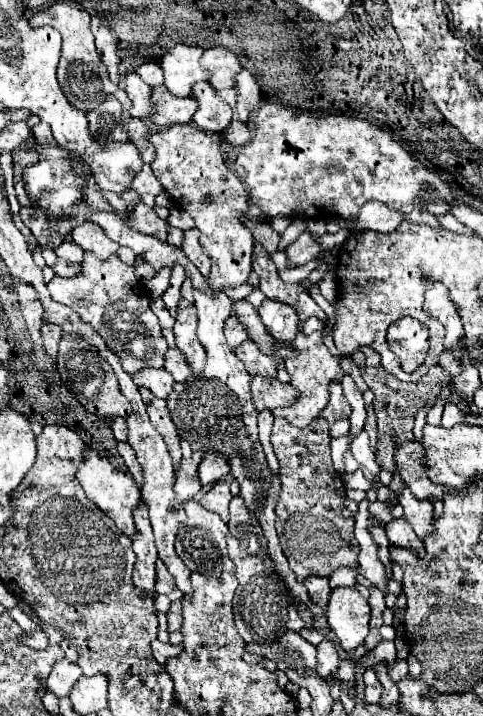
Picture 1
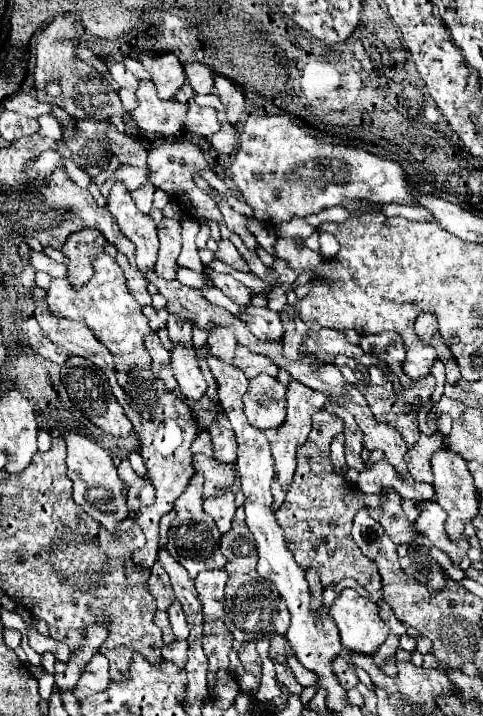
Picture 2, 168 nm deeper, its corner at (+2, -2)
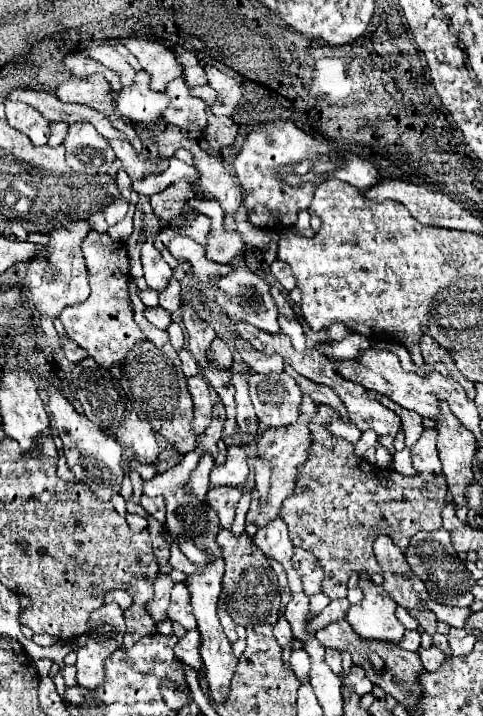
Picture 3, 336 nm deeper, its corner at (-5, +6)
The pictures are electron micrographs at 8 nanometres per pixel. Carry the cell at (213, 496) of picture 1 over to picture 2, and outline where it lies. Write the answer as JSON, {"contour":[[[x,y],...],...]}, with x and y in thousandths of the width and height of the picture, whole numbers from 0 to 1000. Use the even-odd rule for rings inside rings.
{"contour":[[[468,684],[443,696],[427,696],[422,698],[422,715],[435,718],[451,735],[451,740],[464,746],[476,740],[484,715],[489,715],[489,704],[484,704],[484,687]]]}

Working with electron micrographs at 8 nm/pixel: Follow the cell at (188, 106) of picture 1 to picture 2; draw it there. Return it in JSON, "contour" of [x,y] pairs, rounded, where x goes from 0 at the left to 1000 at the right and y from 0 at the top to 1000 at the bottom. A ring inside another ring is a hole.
{"contour":[[[290,112],[282,137],[286,148],[269,156],[269,162],[298,184],[360,190],[381,179],[381,162],[389,151],[364,140],[331,140],[323,120],[311,112]]]}

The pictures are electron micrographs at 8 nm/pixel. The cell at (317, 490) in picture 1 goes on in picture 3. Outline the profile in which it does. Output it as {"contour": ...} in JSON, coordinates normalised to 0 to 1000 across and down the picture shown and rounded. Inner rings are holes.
{"contour":[[[660,567],[656,578],[640,589],[648,620],[640,640],[619,654],[615,679],[582,707],[582,723],[598,735],[598,751],[607,763],[640,768],[656,777],[673,807],[669,830],[685,838],[714,835],[718,810],[731,799],[789,802],[789,793],[772,774],[776,749],[803,747],[834,771],[847,754],[872,740],[913,737],[917,696],[925,687],[921,665],[863,662],[834,665],[818,656],[781,654],[756,640],[731,634],[731,620],[689,609],[681,592],[694,573]],[[783,715],[795,715],[795,726]],[[778,716],[778,718],[776,718]]]}

